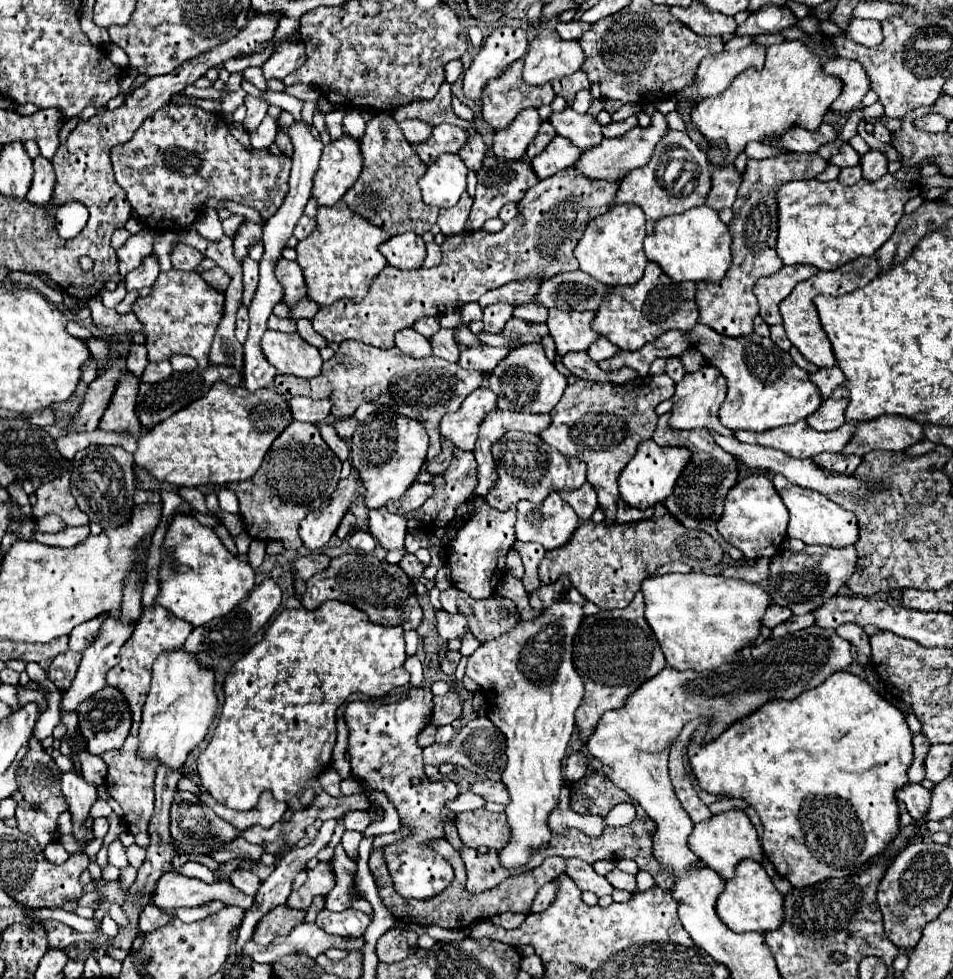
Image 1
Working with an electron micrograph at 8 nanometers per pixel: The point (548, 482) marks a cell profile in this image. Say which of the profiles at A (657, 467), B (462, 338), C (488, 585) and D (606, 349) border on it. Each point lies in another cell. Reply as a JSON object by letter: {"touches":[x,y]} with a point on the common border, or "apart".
{"A":"apart","B":"apart","C":{"touches":[497,508]},"D":"apart"}

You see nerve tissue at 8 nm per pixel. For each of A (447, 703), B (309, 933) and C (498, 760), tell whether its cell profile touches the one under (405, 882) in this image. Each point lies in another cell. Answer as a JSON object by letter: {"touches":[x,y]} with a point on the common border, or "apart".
{"A":{"touches":[433,708]},"B":"apart","C":{"touches":[422,756]}}

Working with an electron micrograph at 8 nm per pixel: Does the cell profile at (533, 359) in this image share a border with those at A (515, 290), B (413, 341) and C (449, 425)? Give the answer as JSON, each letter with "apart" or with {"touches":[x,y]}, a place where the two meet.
{"A":"apart","B":"apart","C":{"touches":[492,392]}}

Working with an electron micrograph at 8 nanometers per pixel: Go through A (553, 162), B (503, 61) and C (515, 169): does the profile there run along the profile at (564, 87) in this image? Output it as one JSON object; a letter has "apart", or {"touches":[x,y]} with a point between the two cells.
{"A":"apart","B":"apart","C":"apart"}

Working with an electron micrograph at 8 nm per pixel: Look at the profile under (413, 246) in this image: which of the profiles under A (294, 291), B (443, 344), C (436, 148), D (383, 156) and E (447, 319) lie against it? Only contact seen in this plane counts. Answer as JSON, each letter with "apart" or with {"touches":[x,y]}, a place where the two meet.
{"A":"apart","B":"apart","C":"apart","D":{"touches":[407,232]},"E":"apart"}

